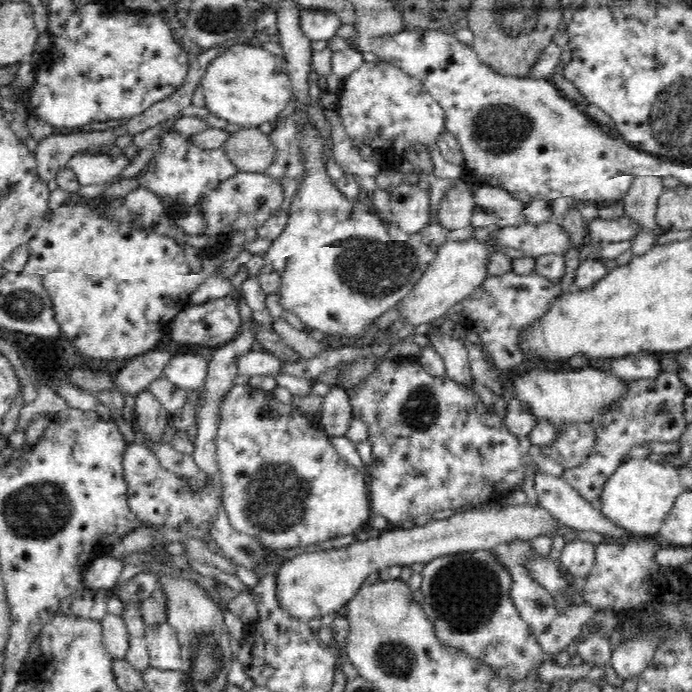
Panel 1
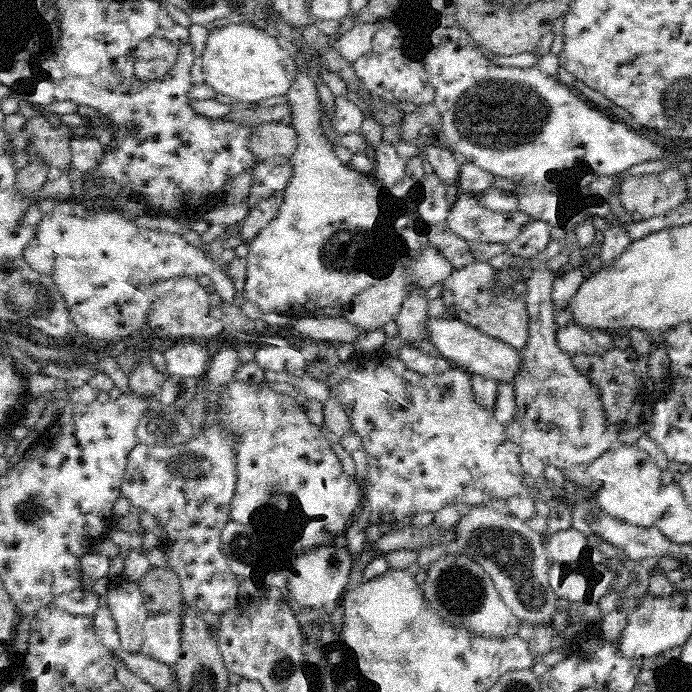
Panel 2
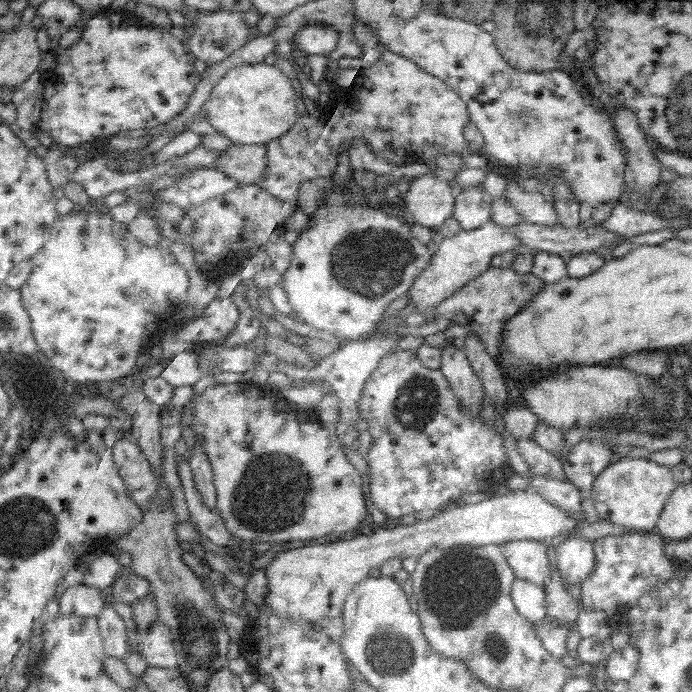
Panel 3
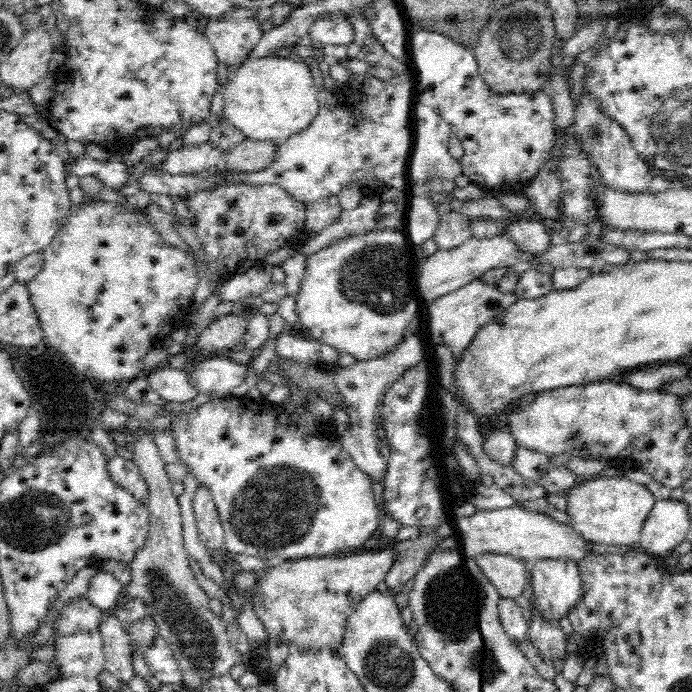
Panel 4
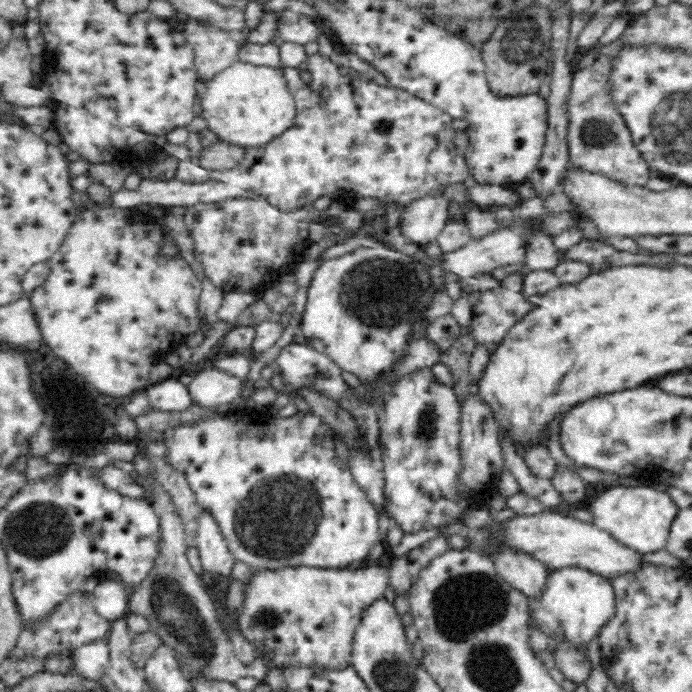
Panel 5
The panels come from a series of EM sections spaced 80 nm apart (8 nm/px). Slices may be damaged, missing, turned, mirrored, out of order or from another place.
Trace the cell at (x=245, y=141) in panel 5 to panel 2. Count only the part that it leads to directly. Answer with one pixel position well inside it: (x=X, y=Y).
(x=242, y=60)

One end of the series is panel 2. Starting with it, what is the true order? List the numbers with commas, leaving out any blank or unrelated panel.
2, 1, 3, 4, 5

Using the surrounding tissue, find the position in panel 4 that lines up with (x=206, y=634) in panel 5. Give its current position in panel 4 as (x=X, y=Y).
(x=202, y=628)

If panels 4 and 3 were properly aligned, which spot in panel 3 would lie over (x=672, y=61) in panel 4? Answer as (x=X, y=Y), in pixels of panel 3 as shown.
(x=686, y=49)

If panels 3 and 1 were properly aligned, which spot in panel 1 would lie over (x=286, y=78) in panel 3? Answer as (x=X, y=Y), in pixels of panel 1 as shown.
(x=280, y=69)

